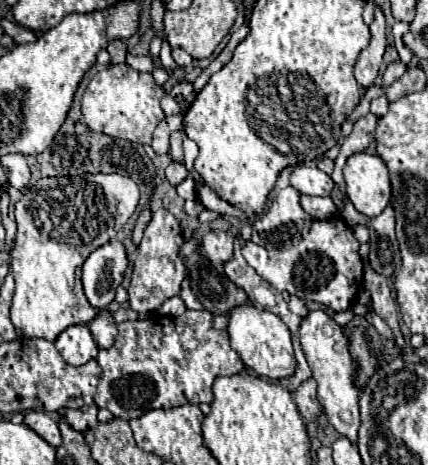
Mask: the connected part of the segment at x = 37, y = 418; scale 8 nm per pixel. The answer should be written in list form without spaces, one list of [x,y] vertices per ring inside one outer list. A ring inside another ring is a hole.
[[[29,411],[29,413],[25,413],[25,425],[35,429],[53,447],[59,447],[61,441],[63,441],[61,433],[59,433],[59,427],[57,427],[57,421],[45,411]]]

